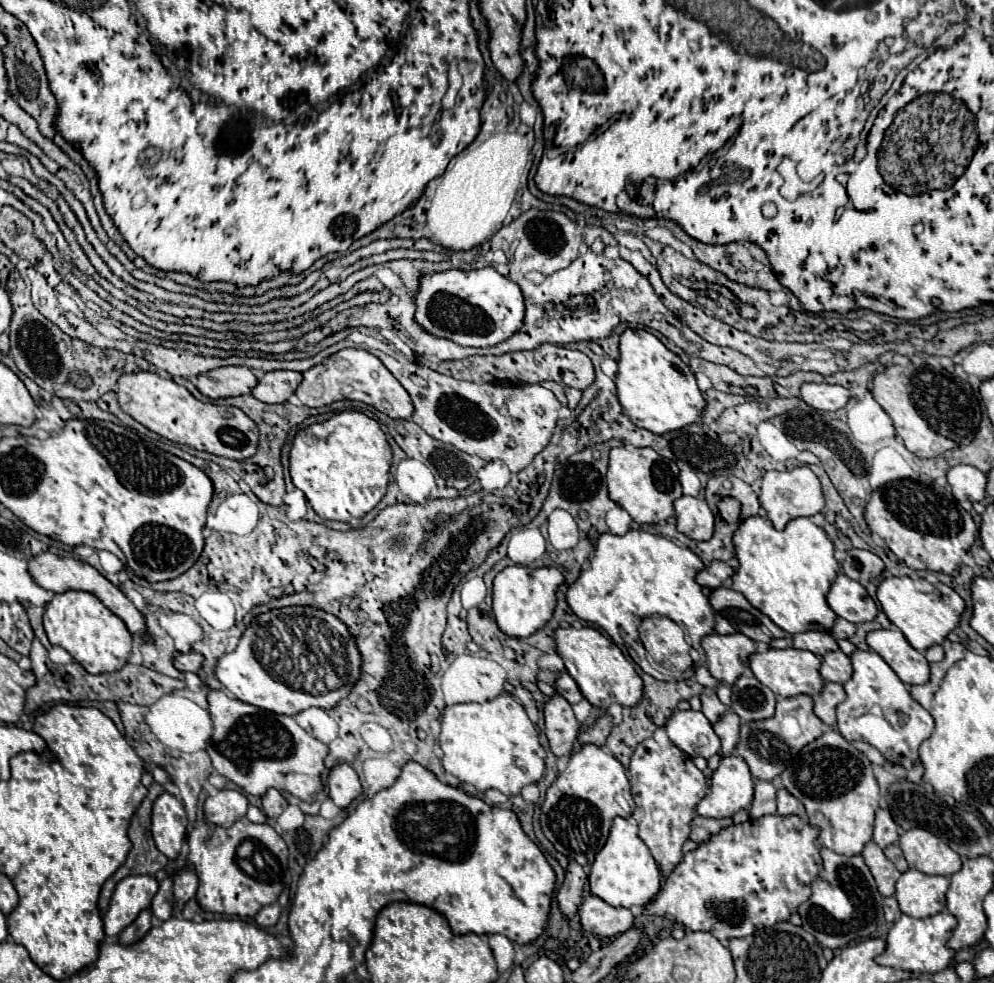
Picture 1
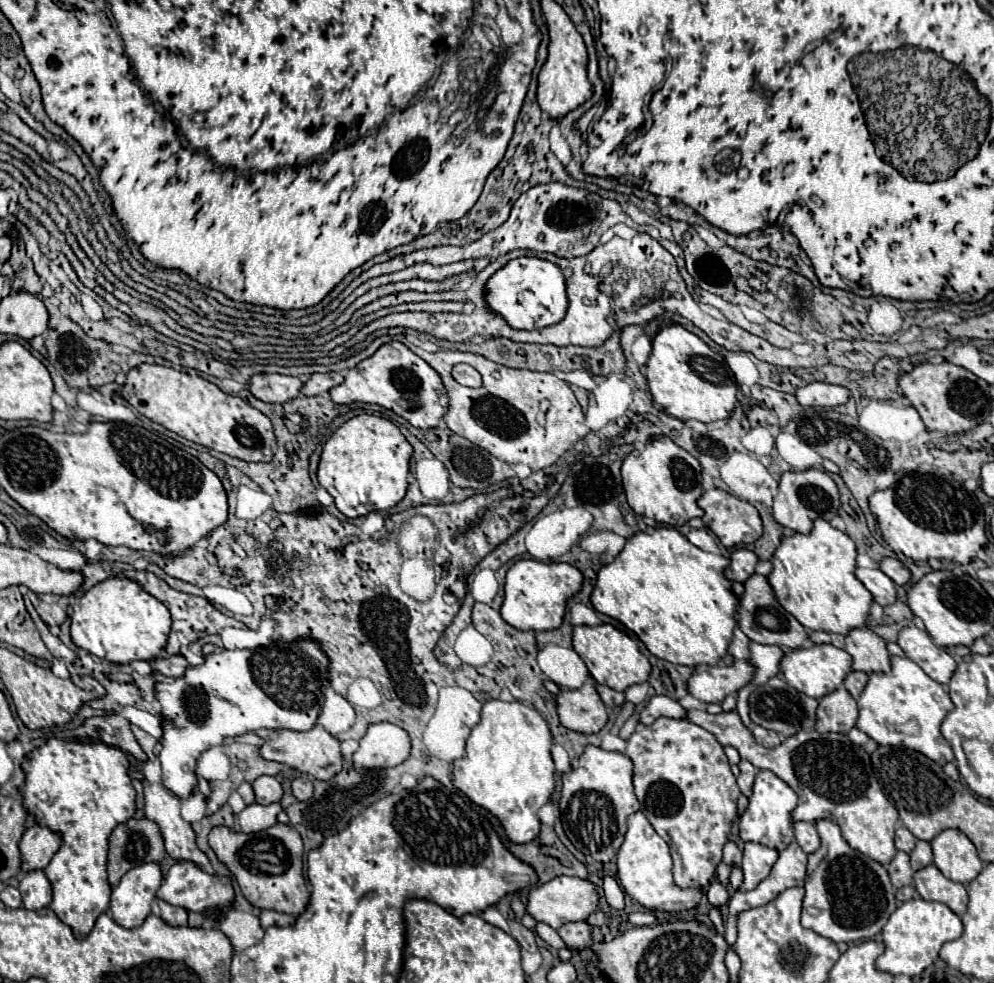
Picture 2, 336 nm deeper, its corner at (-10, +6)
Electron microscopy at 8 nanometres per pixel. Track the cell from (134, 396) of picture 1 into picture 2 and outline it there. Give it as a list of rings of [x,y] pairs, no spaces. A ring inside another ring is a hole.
[[[141,364],[129,370],[121,396],[149,420],[195,444],[245,462],[269,462],[273,458],[275,434],[271,420],[239,396],[221,392],[205,378],[189,376],[187,372],[177,372],[159,364]]]

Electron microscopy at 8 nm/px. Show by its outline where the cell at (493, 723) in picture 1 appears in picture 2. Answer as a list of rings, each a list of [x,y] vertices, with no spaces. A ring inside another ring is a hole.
[[[485,700],[481,720],[467,738],[465,756],[453,762],[453,784],[471,802],[495,814],[513,842],[531,842],[539,834],[537,810],[551,800],[555,790],[551,746],[549,726],[533,706],[517,700]]]

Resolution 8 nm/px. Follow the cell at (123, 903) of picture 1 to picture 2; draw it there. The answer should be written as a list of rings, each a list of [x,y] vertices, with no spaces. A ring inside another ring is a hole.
[[[155,862],[131,868],[111,894],[111,918],[123,928],[137,928],[149,916],[151,902],[163,880]]]

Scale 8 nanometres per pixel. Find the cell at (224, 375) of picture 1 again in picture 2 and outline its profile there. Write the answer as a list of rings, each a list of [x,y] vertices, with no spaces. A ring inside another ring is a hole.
[[[253,374],[249,380],[249,392],[257,400],[279,402],[279,404],[301,396],[299,394],[301,386],[303,386],[301,378],[283,374]]]

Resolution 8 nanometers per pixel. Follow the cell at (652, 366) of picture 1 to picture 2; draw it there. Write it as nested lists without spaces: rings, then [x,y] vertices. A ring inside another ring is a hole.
[[[681,324],[663,326],[653,336],[653,350],[645,364],[645,376],[653,402],[679,420],[713,422],[727,418],[737,404],[737,382],[723,356]]]

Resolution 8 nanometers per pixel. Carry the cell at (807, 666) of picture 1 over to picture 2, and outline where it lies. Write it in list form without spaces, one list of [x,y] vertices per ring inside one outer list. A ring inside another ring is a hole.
[[[813,644],[809,648],[797,648],[785,654],[781,658],[781,672],[789,686],[819,700],[843,684],[845,676],[851,672],[851,660],[853,658],[845,650],[835,648],[833,644]]]

